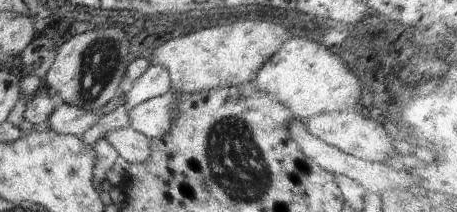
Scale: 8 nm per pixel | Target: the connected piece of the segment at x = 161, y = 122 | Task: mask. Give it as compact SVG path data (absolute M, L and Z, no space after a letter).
M172 90L143 102L135 108L128 109L131 119L131 128L145 134L147 138L155 139L165 136L173 124L173 118L177 114L176 93Z

